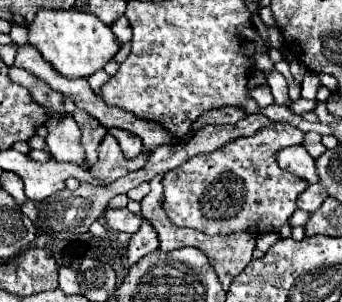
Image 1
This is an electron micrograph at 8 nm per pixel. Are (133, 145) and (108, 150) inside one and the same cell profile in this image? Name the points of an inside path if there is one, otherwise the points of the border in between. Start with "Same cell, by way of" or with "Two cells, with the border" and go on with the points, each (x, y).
Two cells, with the border (108, 133), (114, 136), (114, 138), (116, 138), (126, 158), (134, 159), (137, 158), (141, 153), (146, 152)

